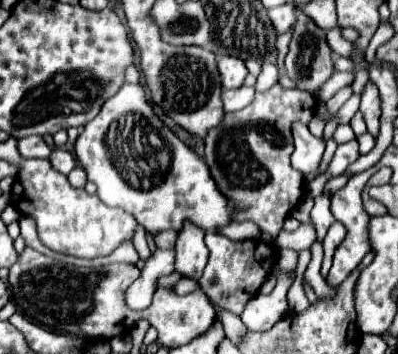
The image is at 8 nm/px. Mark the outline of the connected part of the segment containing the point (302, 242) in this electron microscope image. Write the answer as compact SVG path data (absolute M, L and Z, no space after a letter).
M300 224L300 228L296 232L286 232L282 230L276 238L278 248L292 248L296 252L300 250L308 250L316 240L316 230L310 224Z

